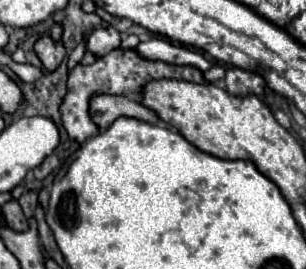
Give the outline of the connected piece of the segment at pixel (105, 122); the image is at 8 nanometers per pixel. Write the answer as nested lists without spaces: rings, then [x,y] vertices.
[[[110,94],[92,96],[90,116],[102,130],[106,130],[120,116],[130,116],[130,118],[136,118],[142,122],[164,126],[164,122],[156,116],[154,110],[150,110],[142,102],[126,98],[126,96],[110,96]]]

